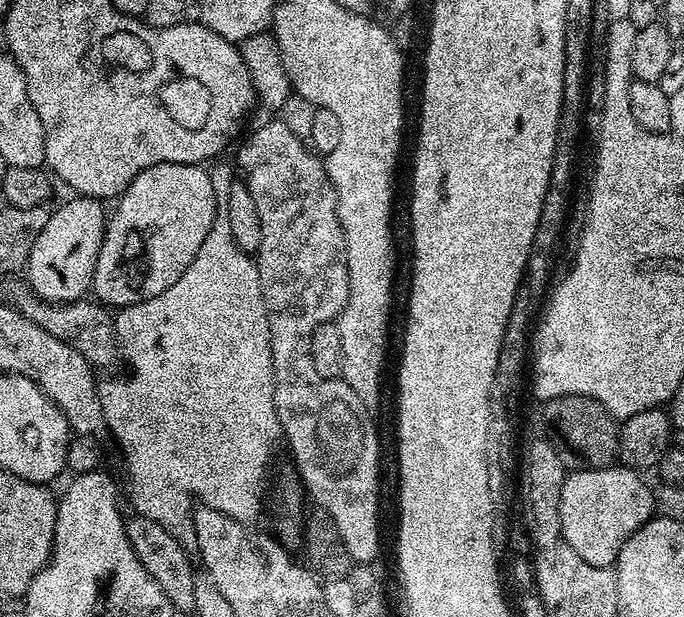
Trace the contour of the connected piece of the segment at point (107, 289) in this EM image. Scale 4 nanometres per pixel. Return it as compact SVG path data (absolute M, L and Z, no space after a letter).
M166 162L165 164L155 164L146 170L142 170L142 174L134 177L128 189L115 201L114 207L116 207L116 209L114 209L113 212L111 209L110 215L106 220L104 241L102 242L102 250L98 254L96 273L92 279L91 291L94 293L94 296L96 292L95 299L99 301L99 303L119 310L131 304L141 304L150 298L154 298L158 294L162 294L166 290L170 290L170 286L174 286L174 282L178 282L178 278L182 278L182 274L186 274L190 262L194 262L198 250L202 250L202 242L206 242L206 234L210 234L210 226L214 226L214 218L216 217L216 195L214 194L214 186L211 185L211 174L207 167L199 164Z

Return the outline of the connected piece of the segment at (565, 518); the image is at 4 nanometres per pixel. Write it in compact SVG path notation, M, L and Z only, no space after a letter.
M615 464L608 468L585 468L571 471L564 479L562 497L559 503L559 517L562 518L561 537L563 543L572 548L579 557L592 566L613 567L622 546L629 537L641 528L656 512L655 493L644 485L635 469Z

